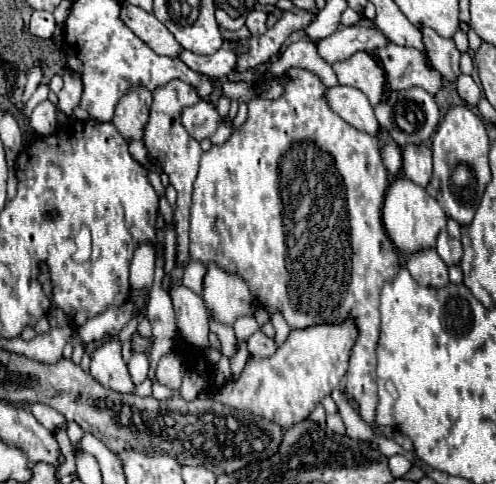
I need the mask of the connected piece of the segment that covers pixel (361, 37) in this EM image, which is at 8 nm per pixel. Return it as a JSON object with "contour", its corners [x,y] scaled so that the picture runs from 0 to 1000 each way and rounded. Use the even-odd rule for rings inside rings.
{"contour":[[[726,45],[702,58],[685,58],[669,74],[641,87],[641,112],[657,128],[673,132],[673,128],[706,120],[710,112],[726,103],[754,107],[778,91],[782,91],[782,79],[766,62],[758,62],[750,50]]]}

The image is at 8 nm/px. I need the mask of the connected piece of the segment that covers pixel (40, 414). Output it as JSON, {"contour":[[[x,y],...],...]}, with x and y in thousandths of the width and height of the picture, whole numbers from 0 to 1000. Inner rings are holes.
{"contour":[[[73,831],[73,835],[60,839],[60,851],[73,860],[73,868],[77,868],[85,880],[93,880],[93,884],[101,884],[101,888],[113,888],[113,880],[125,880],[125,884],[133,880],[129,860],[125,860],[121,851],[113,851],[109,843],[93,839],[93,835]]]}

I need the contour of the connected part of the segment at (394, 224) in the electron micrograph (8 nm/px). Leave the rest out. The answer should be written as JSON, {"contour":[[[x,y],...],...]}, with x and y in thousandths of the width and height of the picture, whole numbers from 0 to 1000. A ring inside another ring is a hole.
{"contour":[[[798,368],[778,397],[778,413],[770,430],[770,459],[794,508],[806,521],[827,525],[827,521],[843,521],[851,512],[875,508],[883,479],[899,467],[899,442],[887,430],[887,421],[859,401],[855,388],[839,384],[835,376],[819,368]]]}

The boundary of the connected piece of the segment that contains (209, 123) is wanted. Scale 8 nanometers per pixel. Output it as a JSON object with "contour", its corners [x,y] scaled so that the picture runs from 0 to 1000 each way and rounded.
{"contour":[[[403,207],[395,219],[367,227],[367,260],[395,289],[423,285],[435,273],[440,252],[444,252],[444,236],[415,207]]]}

